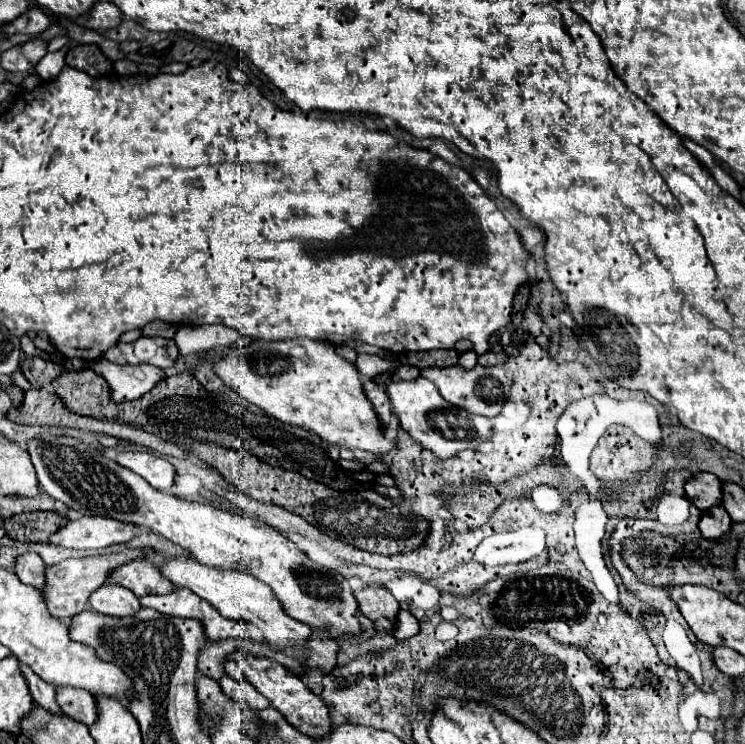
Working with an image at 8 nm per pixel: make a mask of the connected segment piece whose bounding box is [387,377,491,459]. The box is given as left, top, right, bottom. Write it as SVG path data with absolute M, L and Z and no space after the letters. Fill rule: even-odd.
M417 377L413 381L393 381L387 385L387 395L391 401L391 411L399 419L401 427L439 459L455 457L461 449L477 449L481 445L481 435L489 435L491 421L487 417L451 407L445 399L441 399L437 387L429 379Z

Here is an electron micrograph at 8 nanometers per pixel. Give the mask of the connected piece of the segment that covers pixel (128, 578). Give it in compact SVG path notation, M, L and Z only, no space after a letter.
M133 559L121 567L115 567L109 579L121 587L131 589L137 597L143 597L147 593L171 593L175 589L175 585L167 583L167 579L155 571L155 563L145 559Z

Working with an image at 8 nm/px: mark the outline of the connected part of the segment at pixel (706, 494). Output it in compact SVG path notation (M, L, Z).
M695 473L685 485L685 497L701 511L707 511L707 507L721 505L719 503L719 483L721 479L713 473Z

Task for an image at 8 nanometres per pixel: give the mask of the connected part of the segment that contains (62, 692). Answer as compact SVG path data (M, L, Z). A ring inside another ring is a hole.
M55 687L55 701L65 715L69 715L75 721L85 723L87 727L93 725L97 719L95 699L87 689Z

